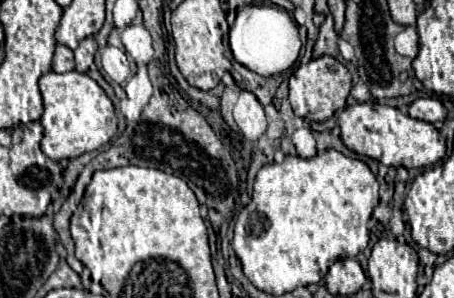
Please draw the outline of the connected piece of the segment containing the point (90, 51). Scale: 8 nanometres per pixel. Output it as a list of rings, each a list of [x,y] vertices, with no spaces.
[[[86,37],[86,39],[78,45],[78,49],[74,51],[74,57],[76,57],[76,71],[78,71],[78,73],[86,73],[86,71],[90,69],[90,65],[94,63],[96,49],[98,49],[98,45],[96,45],[94,37]]]

